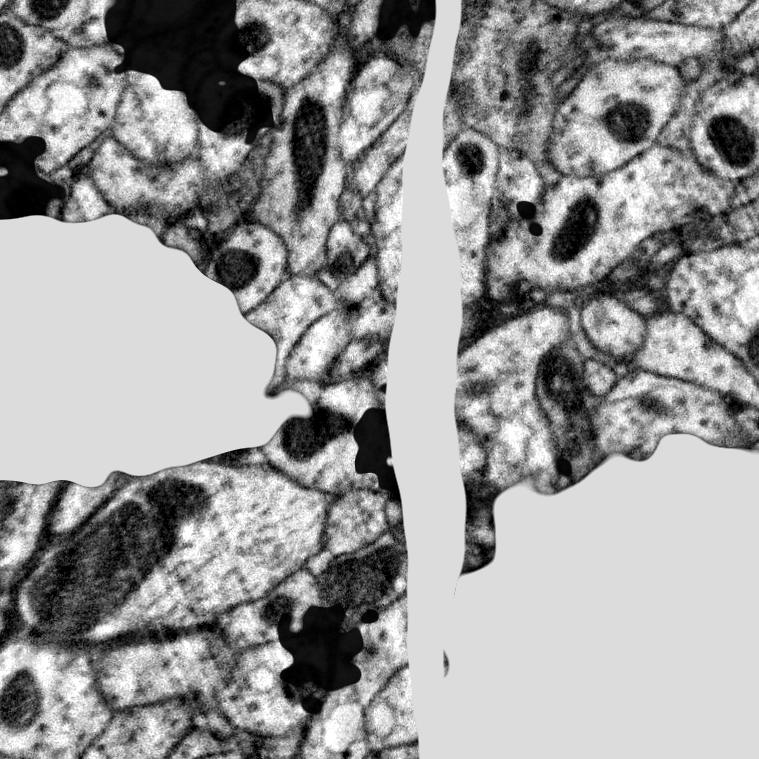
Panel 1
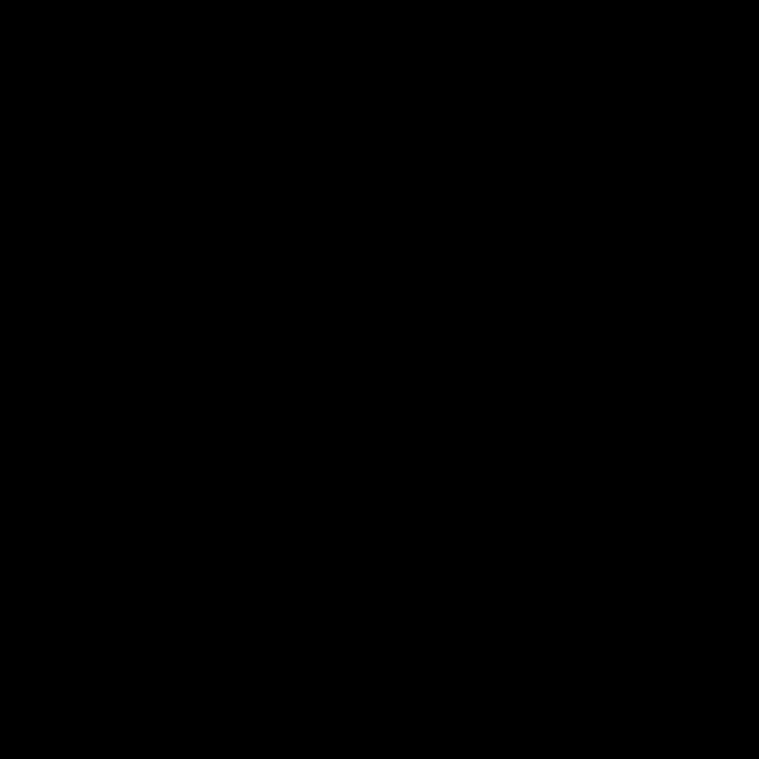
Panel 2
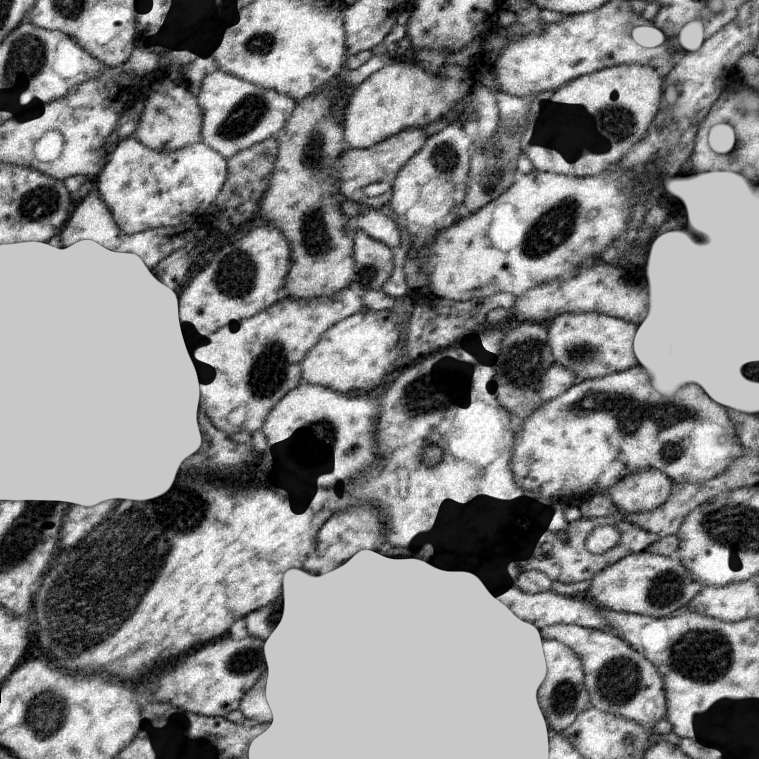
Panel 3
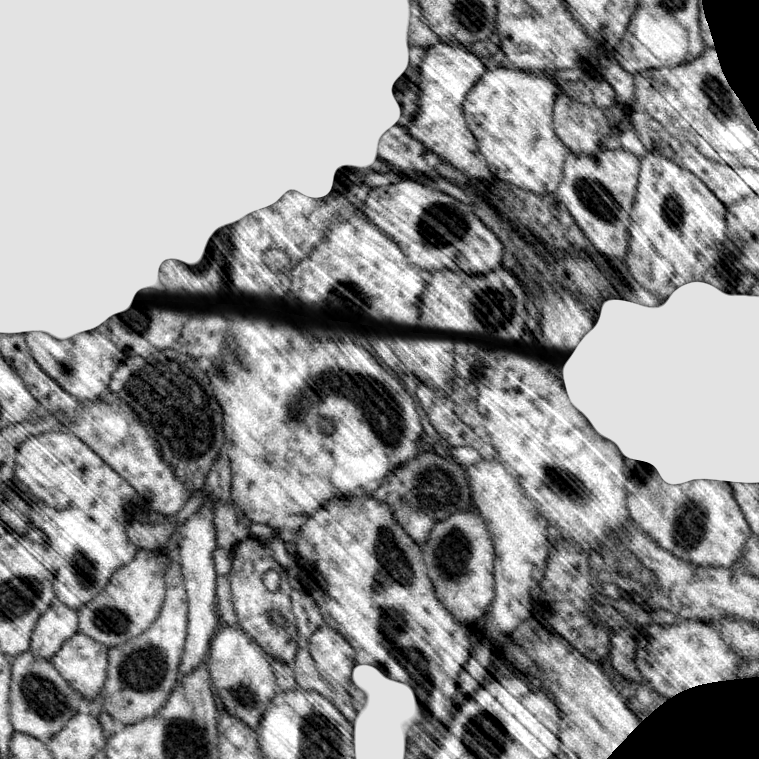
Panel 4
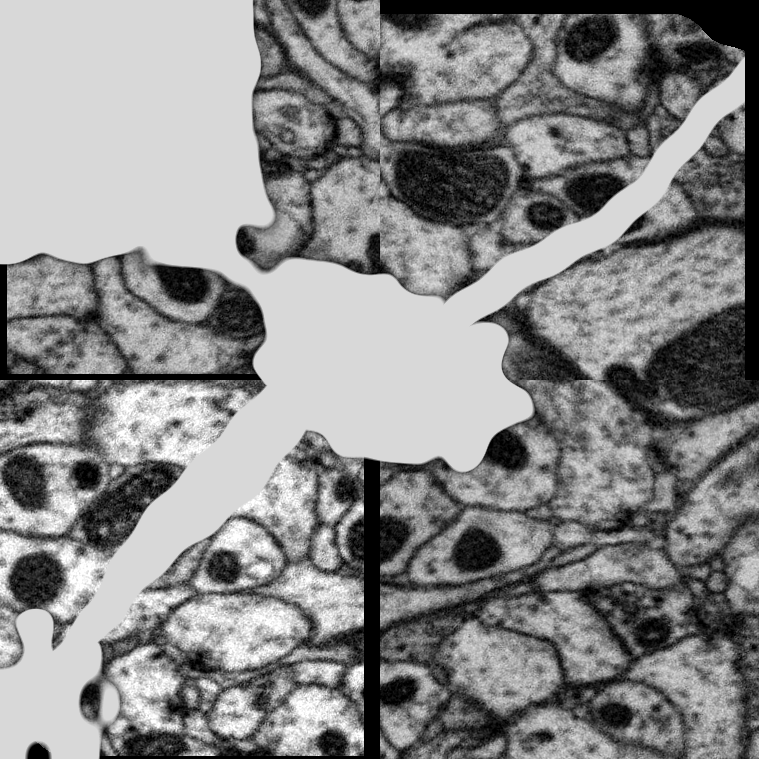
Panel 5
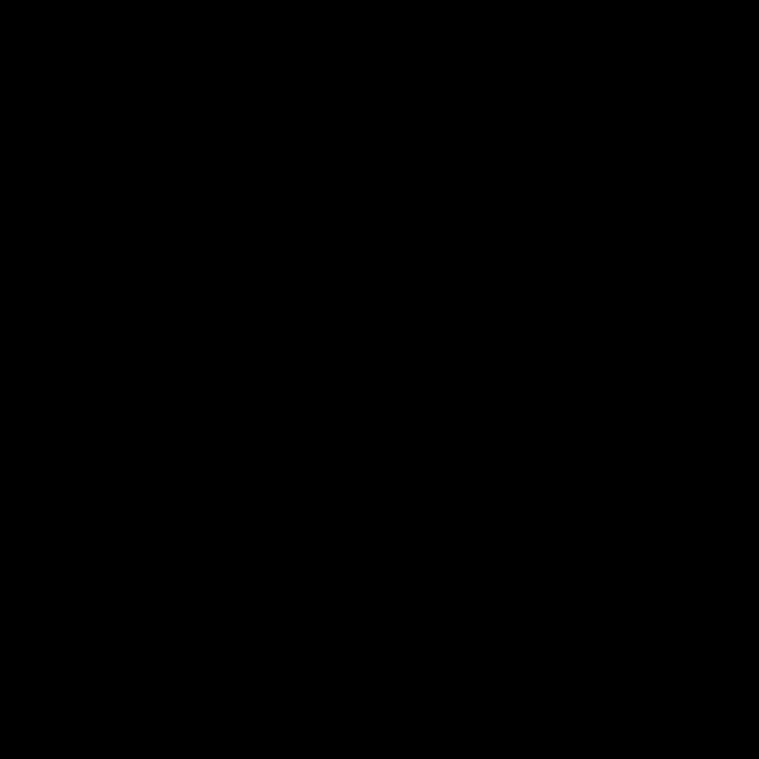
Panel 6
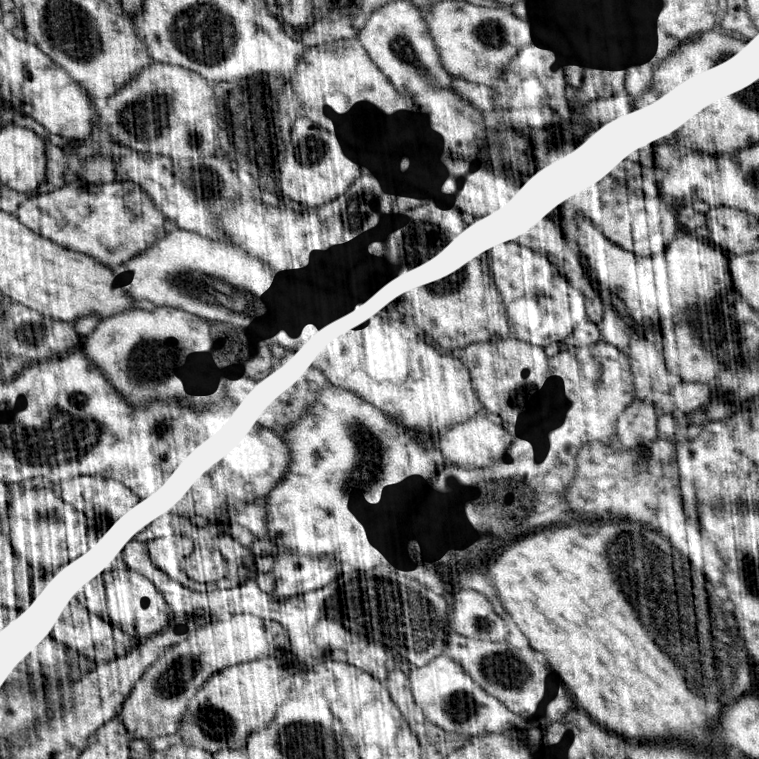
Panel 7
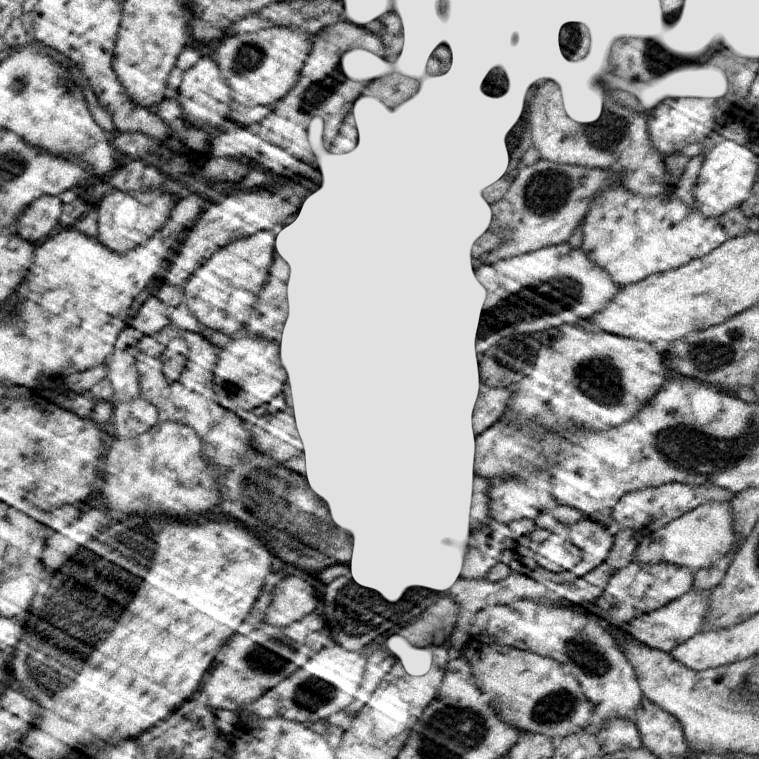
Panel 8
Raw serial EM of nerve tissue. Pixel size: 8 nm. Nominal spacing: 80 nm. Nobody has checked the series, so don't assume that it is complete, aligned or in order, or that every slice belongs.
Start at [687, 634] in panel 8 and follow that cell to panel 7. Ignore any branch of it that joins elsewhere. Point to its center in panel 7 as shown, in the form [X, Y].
[70, 624]

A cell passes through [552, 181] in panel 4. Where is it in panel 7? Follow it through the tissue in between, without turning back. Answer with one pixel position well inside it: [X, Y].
[643, 225]

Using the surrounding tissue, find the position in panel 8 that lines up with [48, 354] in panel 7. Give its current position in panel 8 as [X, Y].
[696, 371]

